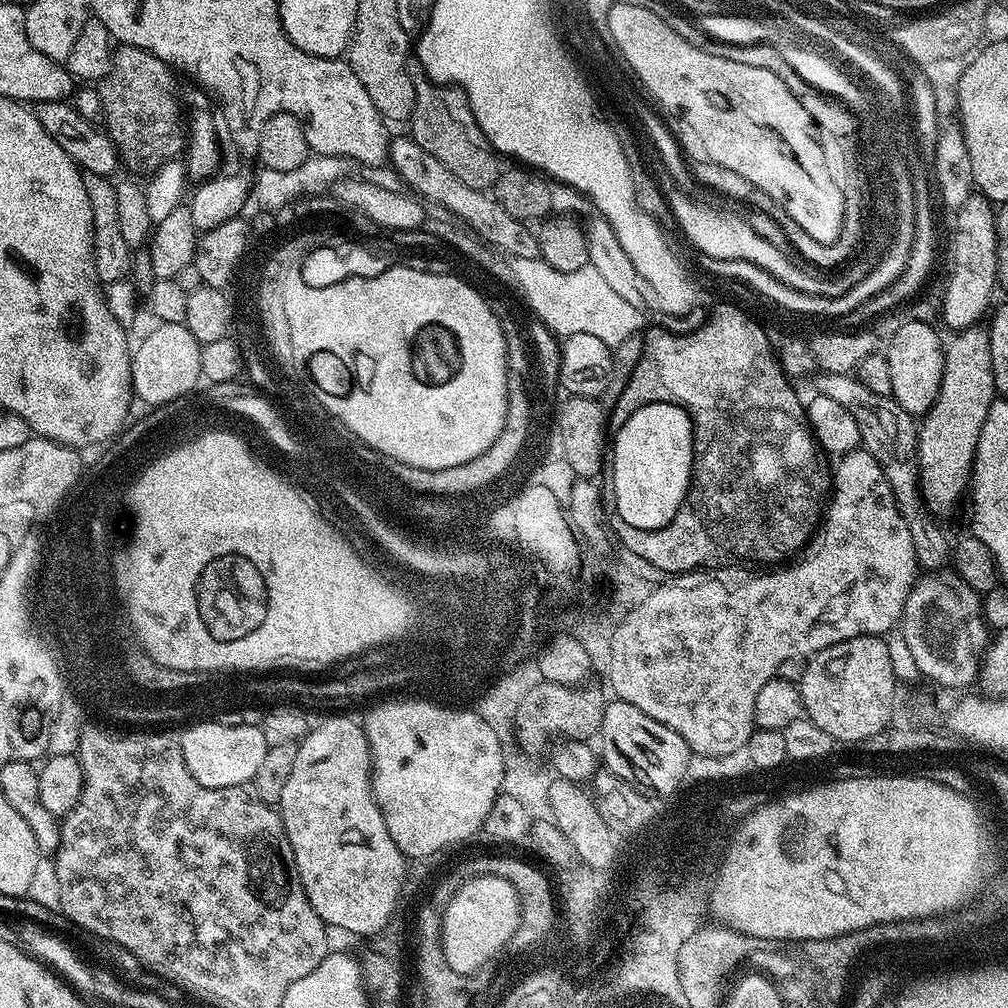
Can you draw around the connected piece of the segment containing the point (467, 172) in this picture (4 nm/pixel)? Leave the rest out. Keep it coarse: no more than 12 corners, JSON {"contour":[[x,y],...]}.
{"contour":[[409,63],[412,140],[450,174],[491,189],[501,157],[464,89]]}

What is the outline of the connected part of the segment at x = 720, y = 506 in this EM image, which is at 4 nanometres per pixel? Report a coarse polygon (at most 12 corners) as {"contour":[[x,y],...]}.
{"contour":[[735,303],[647,327],[608,414],[677,403],[682,507],[624,538],[690,574],[785,561],[831,467],[771,337]]}

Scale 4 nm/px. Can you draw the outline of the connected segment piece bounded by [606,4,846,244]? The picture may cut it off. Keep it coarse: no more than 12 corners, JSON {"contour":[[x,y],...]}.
{"contour":[[642,6],[610,34],[685,156],[834,244],[846,193],[783,75]]}

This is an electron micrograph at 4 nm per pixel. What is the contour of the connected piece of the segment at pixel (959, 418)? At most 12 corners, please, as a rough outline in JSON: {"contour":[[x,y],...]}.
{"contour":[[987,327],[947,341],[918,428],[920,495],[936,518],[969,491],[998,396]]}

